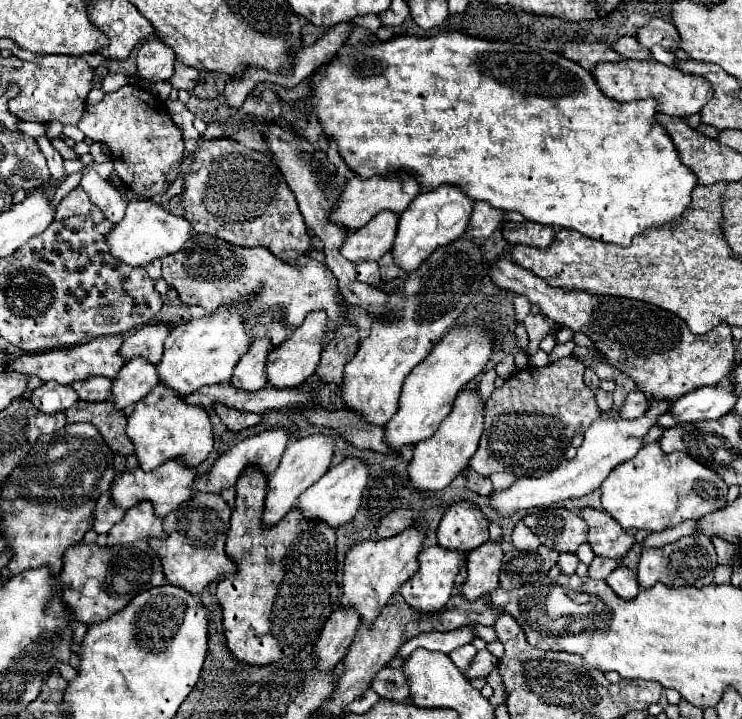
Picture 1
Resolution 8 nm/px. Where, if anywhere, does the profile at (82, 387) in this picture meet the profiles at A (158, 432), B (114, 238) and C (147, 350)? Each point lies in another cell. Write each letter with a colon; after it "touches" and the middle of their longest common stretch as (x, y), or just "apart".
A: apart
B: apart
C: apart

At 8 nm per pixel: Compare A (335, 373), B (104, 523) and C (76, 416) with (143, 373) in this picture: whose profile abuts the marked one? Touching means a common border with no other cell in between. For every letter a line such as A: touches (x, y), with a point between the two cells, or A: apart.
A: apart
B: apart
C: touches (114, 405)

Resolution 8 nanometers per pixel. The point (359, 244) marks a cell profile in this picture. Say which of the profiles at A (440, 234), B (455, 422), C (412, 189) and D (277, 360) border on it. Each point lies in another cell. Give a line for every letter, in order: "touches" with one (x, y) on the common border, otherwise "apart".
A: touches (395, 234)
B: apart
C: touches (374, 216)
D: apart

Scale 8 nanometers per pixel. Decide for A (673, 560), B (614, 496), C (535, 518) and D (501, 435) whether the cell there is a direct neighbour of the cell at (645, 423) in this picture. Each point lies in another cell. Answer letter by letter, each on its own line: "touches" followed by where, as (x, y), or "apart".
A: apart
B: touches (618, 465)
C: touches (541, 508)
D: touches (541, 474)

